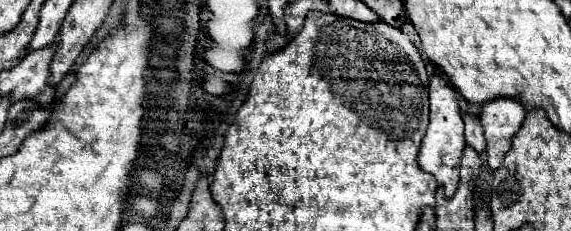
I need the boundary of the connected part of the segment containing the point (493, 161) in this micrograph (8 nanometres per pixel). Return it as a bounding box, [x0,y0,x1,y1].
[481,98,525,170]

